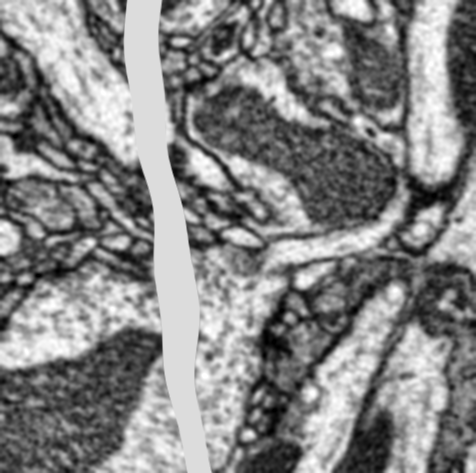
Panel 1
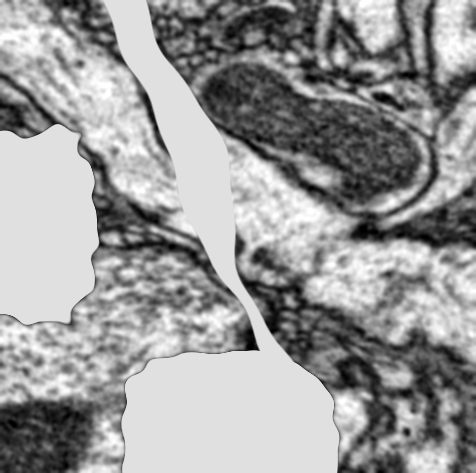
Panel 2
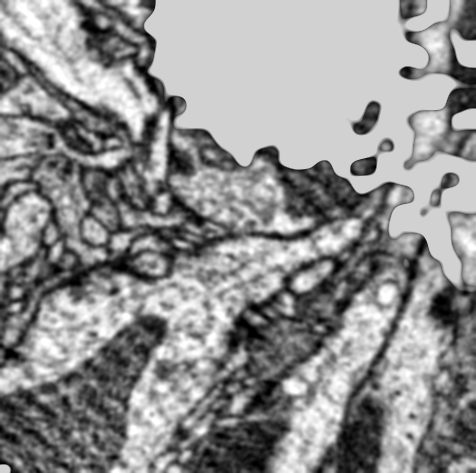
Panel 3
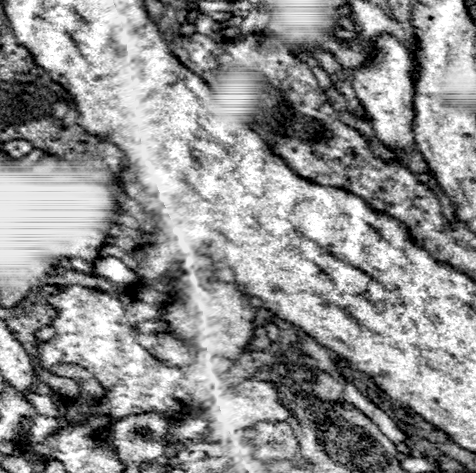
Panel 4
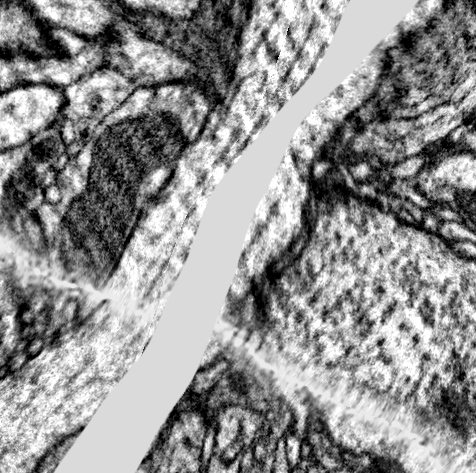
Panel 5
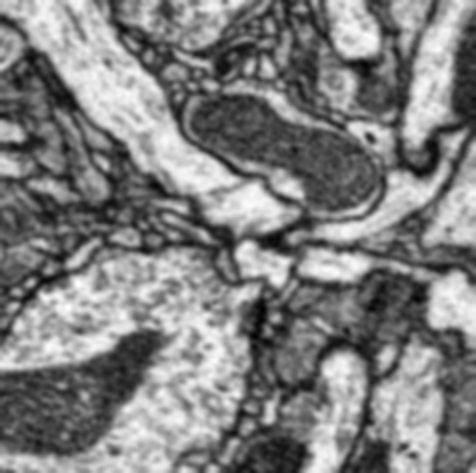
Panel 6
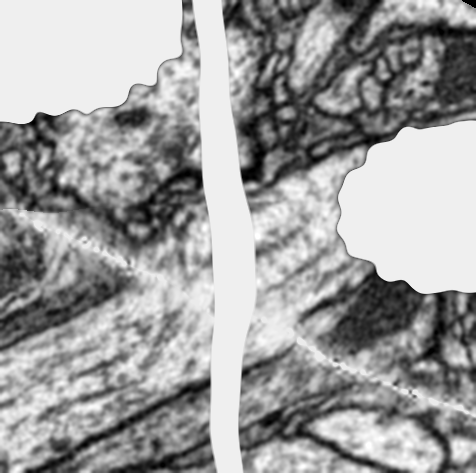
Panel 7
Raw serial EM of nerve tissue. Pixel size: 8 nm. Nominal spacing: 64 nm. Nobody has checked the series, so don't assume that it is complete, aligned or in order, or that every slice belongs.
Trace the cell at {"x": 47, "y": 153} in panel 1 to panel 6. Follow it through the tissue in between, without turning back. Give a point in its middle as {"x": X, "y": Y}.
{"x": 102, "y": 162}

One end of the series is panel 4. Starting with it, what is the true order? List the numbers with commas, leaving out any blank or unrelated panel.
4, 7, 5, 2, 6, 1, 3

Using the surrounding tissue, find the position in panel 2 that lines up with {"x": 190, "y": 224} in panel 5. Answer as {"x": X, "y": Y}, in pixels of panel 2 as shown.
{"x": 241, "y": 203}

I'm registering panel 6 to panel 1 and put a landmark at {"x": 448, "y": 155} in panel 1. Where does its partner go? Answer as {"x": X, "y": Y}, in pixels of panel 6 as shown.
{"x": 431, "y": 160}

